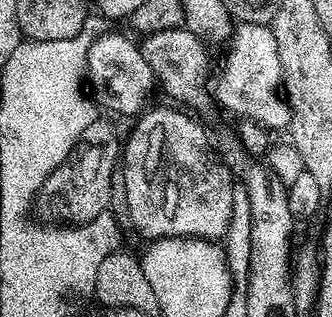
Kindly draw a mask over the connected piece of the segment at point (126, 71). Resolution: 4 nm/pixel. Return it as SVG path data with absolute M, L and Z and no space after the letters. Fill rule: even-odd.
M102 32L91 43L91 51L87 51L85 68L87 85L96 104L102 110L110 109L113 113L122 113L123 116L132 118L150 104L148 101L155 90L155 78L151 67L147 67L147 59L143 59L140 44L136 40L133 42L132 36L129 37L124 37L121 33Z

